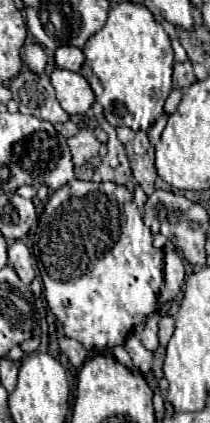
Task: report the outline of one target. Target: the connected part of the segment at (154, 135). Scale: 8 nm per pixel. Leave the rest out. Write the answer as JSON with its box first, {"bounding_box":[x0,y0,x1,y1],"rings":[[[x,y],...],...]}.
{"bounding_box":[148,114,168,146],"rings":[[[164,114],[155,122],[155,124],[148,131],[149,141],[152,146],[155,146],[155,144],[157,144],[158,140],[160,139],[161,134],[166,126],[167,120],[168,115]]]}

